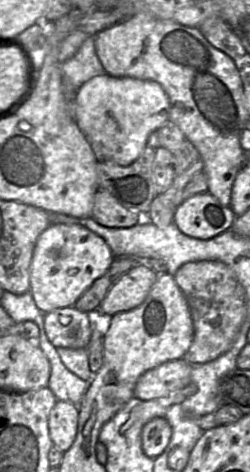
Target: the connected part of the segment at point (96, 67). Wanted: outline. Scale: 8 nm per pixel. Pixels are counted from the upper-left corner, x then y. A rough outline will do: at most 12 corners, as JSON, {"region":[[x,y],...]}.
{"region":[[94,36],[61,63],[67,81],[79,88],[106,74]]}

